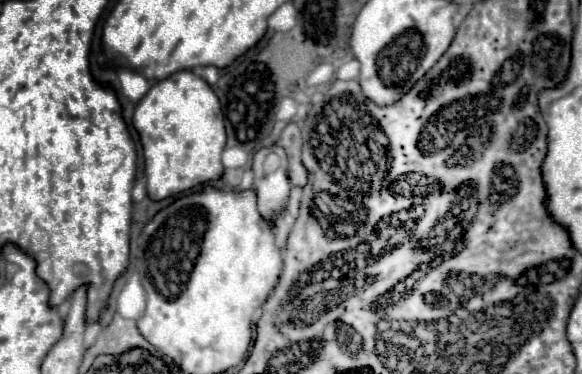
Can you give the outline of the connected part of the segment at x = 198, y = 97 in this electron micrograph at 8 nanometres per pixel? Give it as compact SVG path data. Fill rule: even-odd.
M184 70L184 72L172 74L172 76L166 78L166 80L154 82L152 88L150 88L150 92L138 102L138 106L136 106L136 110L134 110L132 126L134 126L134 130L136 130L138 136L140 136L140 144L142 144L142 148L144 148L144 160L146 160L146 177L143 175L140 179L146 180L146 192L148 192L148 196L150 196L152 200L156 200L156 202L158 202L158 200L164 200L164 198L168 198L168 196L180 194L180 192L190 190L190 188L194 188L194 186L200 186L200 184L208 184L208 182L220 180L220 178L224 176L222 152L224 152L224 148L226 148L226 130L224 130L224 116L222 116L222 110L220 110L220 100L216 98L214 90L212 90L202 78L198 78L194 72Z

